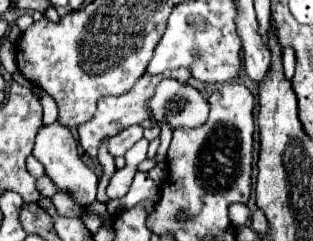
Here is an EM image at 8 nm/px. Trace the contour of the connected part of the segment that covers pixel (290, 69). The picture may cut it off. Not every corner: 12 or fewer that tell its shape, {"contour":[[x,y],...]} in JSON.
{"contour":[[290,47],[282,51],[284,75],[294,75],[294,51]]}

